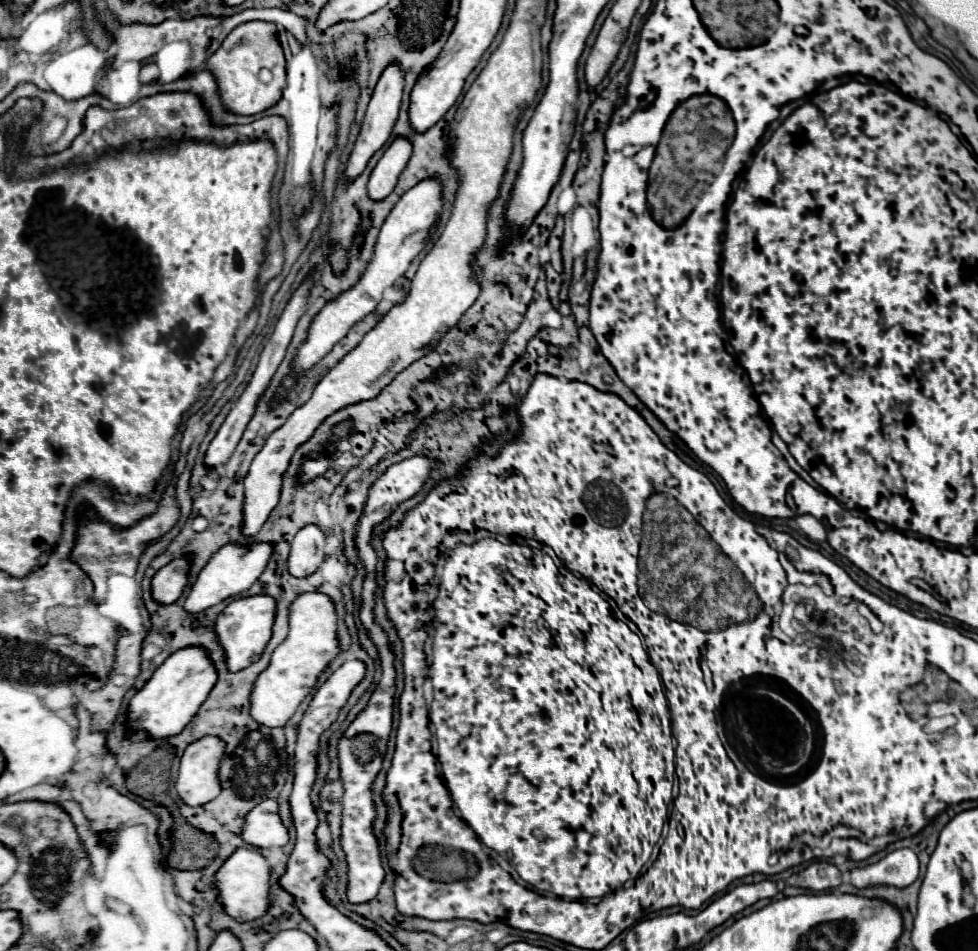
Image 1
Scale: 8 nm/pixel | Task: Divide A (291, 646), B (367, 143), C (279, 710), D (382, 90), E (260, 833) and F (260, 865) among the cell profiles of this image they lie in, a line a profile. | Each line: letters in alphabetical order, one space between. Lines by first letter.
A C
B D
E
F

